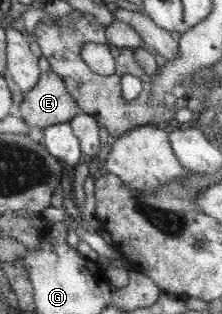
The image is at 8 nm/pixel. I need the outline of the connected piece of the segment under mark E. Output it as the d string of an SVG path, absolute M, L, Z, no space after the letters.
M50 70L41 73L33 89L23 93L18 114L28 128L45 129L53 124L68 123L82 112L63 80Z

